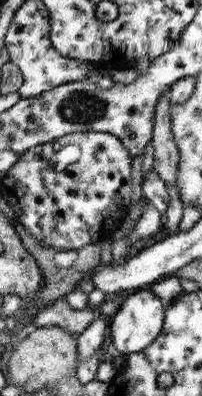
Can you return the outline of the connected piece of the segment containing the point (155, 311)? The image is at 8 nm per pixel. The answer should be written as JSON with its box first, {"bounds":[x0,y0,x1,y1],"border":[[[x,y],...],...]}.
{"bounds":[108,290,165,354],"border":[[[135,290],[126,299],[110,321],[108,330],[111,348],[116,354],[133,354],[144,351],[158,337],[165,320],[165,307],[152,290]]]}

